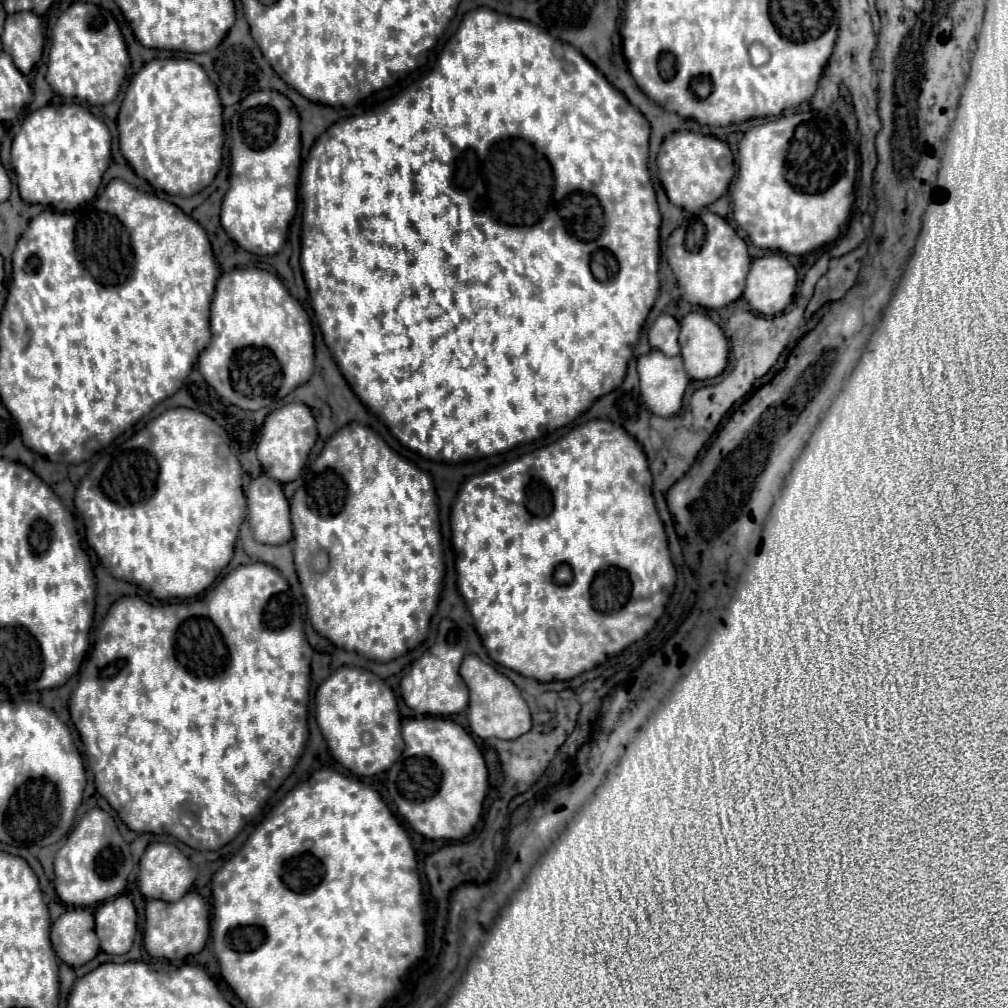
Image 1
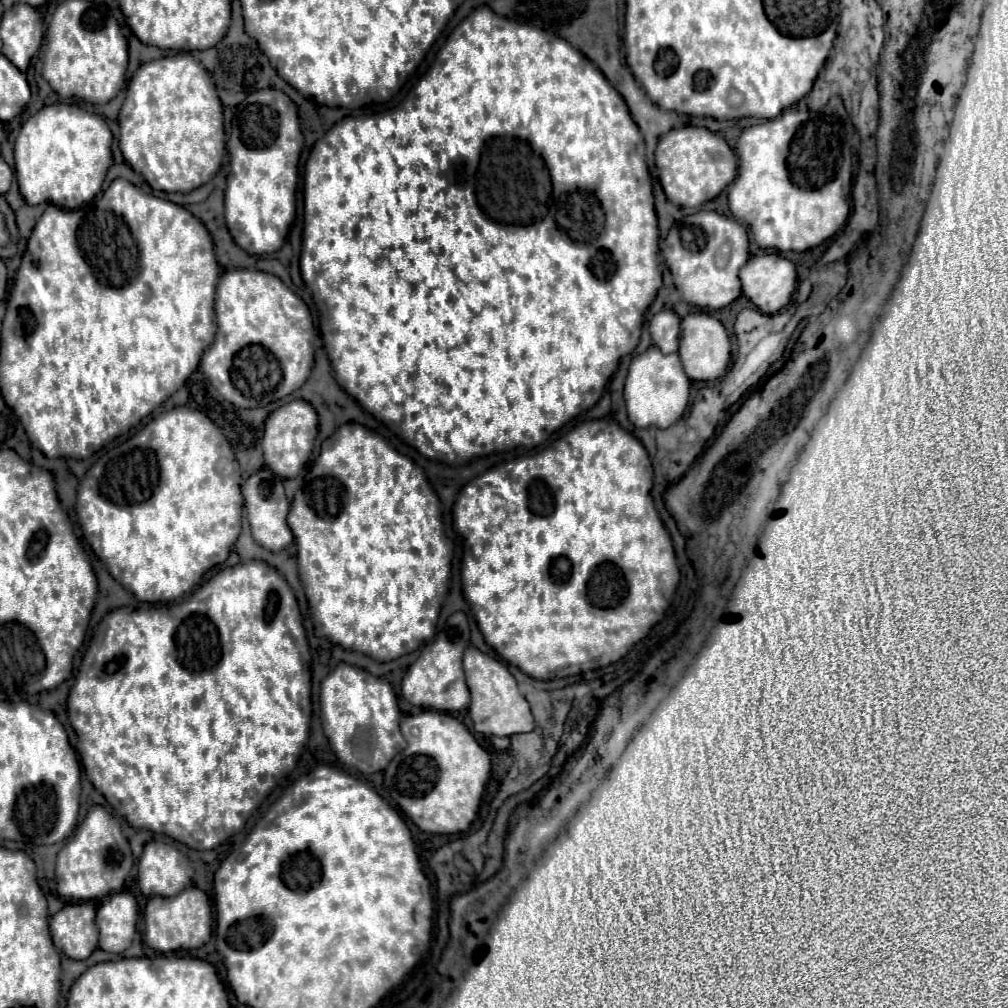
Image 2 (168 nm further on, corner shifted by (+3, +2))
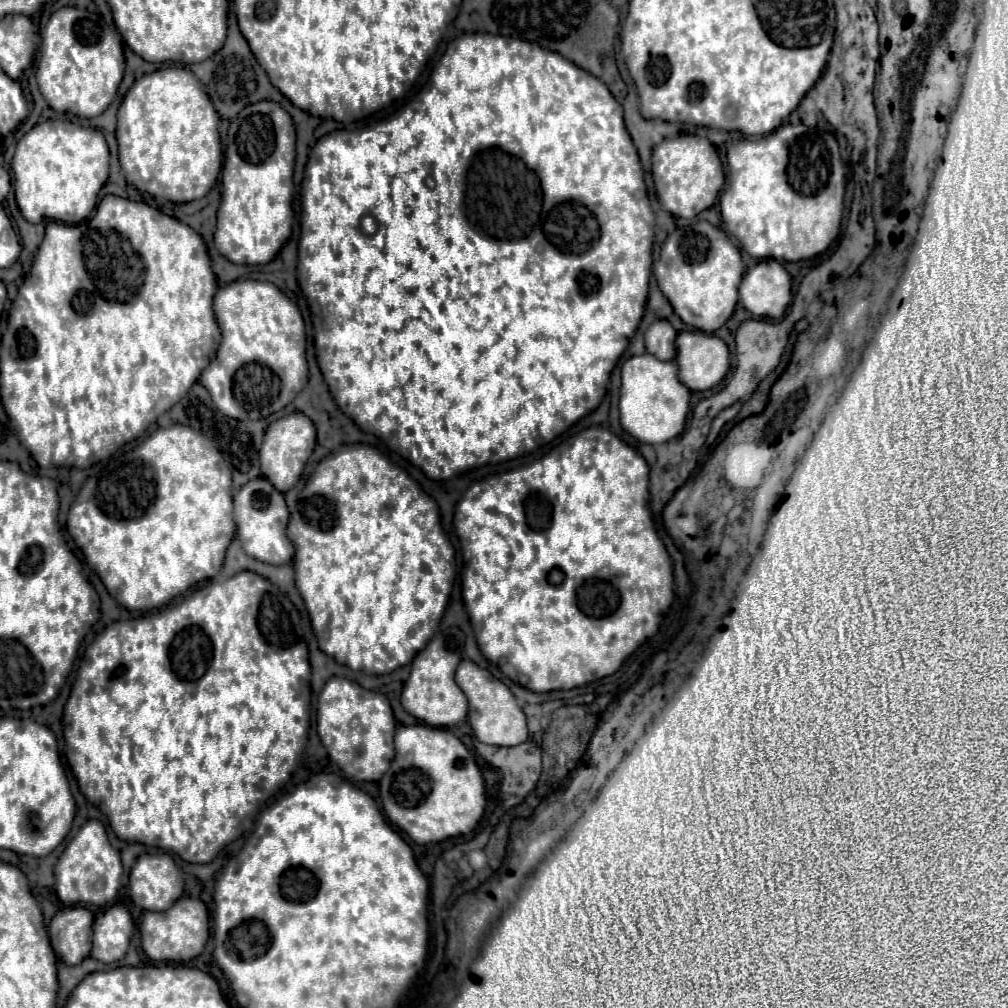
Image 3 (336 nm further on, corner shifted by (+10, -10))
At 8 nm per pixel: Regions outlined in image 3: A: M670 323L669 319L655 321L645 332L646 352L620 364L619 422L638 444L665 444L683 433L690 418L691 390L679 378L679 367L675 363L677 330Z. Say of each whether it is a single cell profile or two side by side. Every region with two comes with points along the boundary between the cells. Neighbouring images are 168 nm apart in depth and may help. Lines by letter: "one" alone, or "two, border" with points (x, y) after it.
A: two, border (645, 353), (650, 353), (661, 361), (674, 361)

